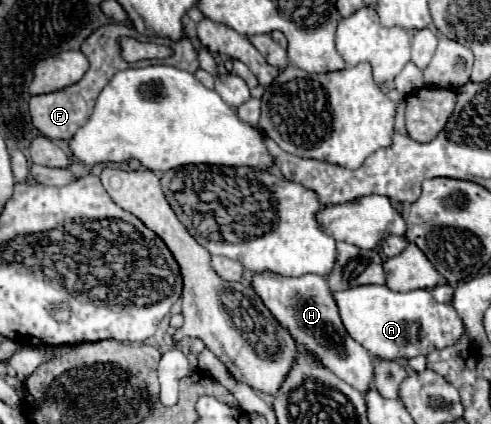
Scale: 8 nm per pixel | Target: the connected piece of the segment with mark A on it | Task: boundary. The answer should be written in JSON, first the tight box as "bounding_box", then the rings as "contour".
{"bounding_box":[334,286,464,360],"contour":[[[358,286],[348,288],[346,292],[334,292],[342,322],[346,332],[362,344],[372,356],[382,356],[384,360],[408,360],[418,354],[430,354],[434,348],[446,348],[456,344],[464,334],[464,322],[454,310],[452,304],[440,304],[432,298],[430,290],[412,290],[412,292],[392,292],[386,286]]]}

